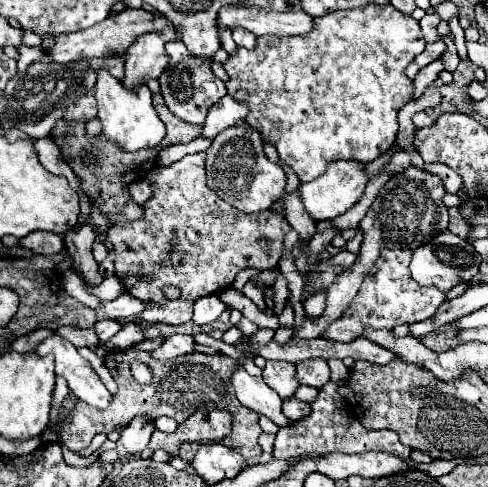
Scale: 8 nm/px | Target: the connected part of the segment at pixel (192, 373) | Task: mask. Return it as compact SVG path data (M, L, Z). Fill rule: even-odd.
M112 351L104 359L110 375L118 383L118 393L112 397L108 409L96 409L92 405L86 405L78 401L76 409L72 415L66 419L66 423L60 429L60 441L70 449L70 451L80 451L90 445L92 437L96 433L112 433L114 429L124 429L134 417L138 415L148 415L152 419L156 417L172 417L174 421L182 423L186 421L194 411L198 409L226 409L234 415L232 421L232 433L230 437L222 439L222 443L234 451L238 451L244 459L258 457L262 453L258 445L258 437L262 435L262 429L258 425L258 415L244 405L234 395L234 387L230 383L232 371L236 369L236 361L230 359L228 355L184 355L178 359L170 361L154 361L150 353L144 351ZM132 361L142 361L152 369L154 379L148 385L140 385L132 373L130 373L130 363Z

